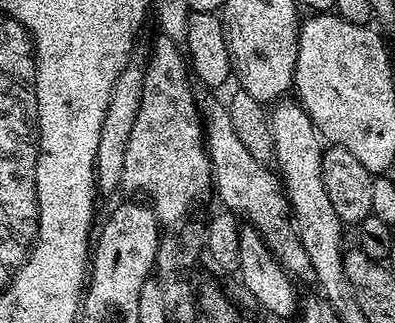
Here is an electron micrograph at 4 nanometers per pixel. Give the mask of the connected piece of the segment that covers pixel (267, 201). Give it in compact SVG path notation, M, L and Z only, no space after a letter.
M202 93L197 95L196 101L206 135L206 151L210 157L210 176L216 198L218 194L225 209L237 214L243 223L256 227L291 278L299 283L313 283L314 273L310 267L308 252L304 252L304 244L300 244L297 233L292 232L292 211L286 201L283 183L276 177L273 169L267 168L246 151L244 144L236 136L236 128L232 128L232 116L227 103L223 99L221 102L214 95L217 93Z

